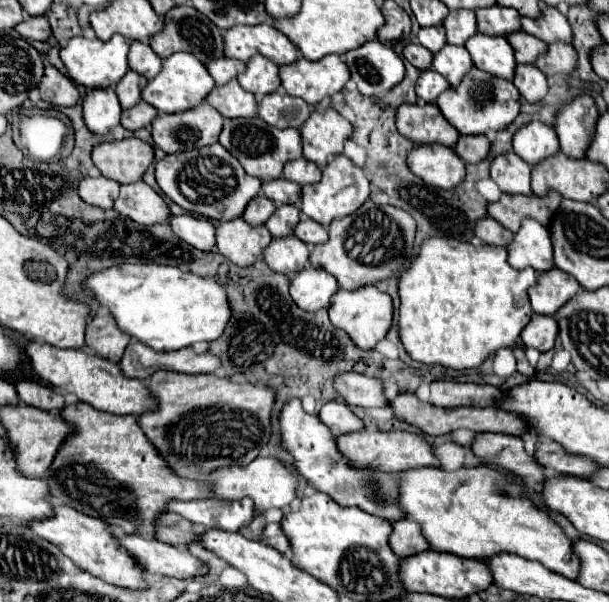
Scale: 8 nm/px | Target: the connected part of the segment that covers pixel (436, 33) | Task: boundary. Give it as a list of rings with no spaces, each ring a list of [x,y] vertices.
[[[441,25],[421,27],[421,31],[419,31],[419,43],[421,43],[423,47],[427,47],[431,53],[439,51],[439,47],[443,47],[443,43],[447,43],[443,27],[441,27]]]

